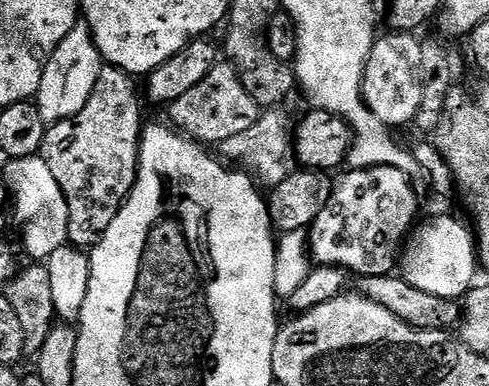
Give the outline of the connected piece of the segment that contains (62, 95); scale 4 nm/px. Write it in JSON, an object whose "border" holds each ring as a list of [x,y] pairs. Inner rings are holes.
{"border":[[[76,22],[73,30],[69,30],[69,34],[61,38],[57,50],[53,50],[53,54],[47,59],[39,89],[33,97],[34,103],[39,106],[41,118],[48,126],[62,120],[72,120],[74,116],[81,114],[85,102],[89,102],[89,94],[93,94],[93,86],[97,86],[97,78],[104,63],[99,48],[95,45],[91,27],[86,22]]]}

